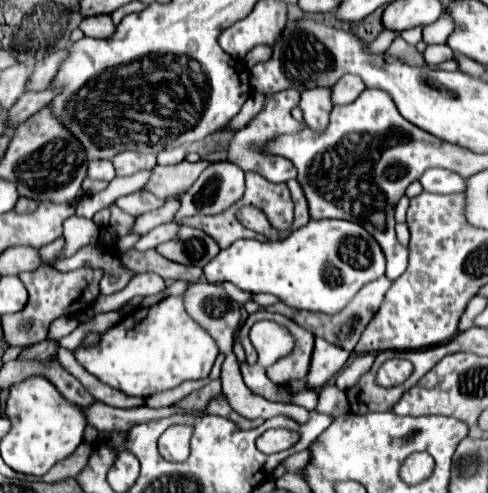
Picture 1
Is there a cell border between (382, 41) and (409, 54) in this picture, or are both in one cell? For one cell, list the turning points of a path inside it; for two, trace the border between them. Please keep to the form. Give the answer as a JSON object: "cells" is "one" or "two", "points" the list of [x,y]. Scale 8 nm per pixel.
{"cells":"two","points":[[384,54],[385,49],[388,49],[390,47],[390,44],[394,41],[394,38],[398,34]]}

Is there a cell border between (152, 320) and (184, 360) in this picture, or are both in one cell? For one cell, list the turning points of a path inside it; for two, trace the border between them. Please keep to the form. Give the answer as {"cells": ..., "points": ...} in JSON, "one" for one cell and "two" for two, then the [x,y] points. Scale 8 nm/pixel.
{"cells":"one","points":[[170,340]]}

